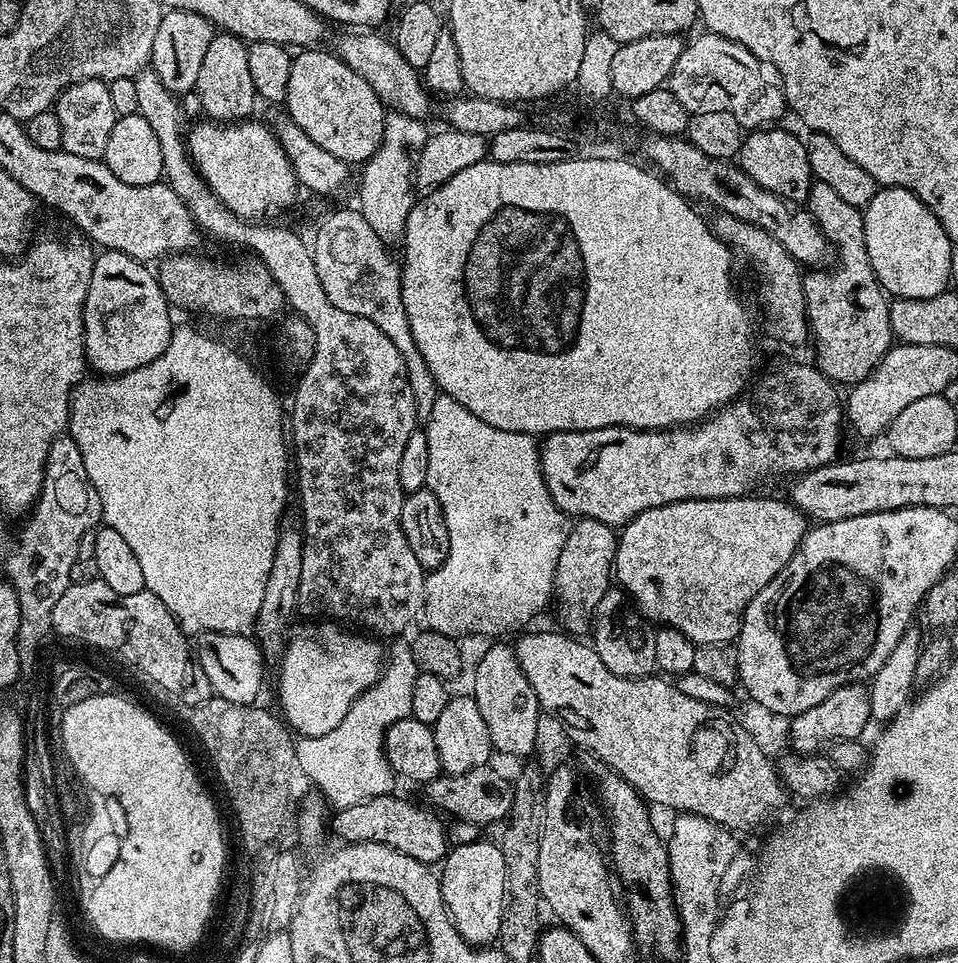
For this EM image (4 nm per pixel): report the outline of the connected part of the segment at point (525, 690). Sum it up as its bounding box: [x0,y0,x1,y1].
[470,642,540,757]

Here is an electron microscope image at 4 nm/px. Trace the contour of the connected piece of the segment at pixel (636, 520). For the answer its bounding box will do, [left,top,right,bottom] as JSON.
[614,496,810,646]

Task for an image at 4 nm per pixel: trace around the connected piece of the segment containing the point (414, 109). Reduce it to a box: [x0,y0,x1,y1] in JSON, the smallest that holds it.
[335,30,433,120]

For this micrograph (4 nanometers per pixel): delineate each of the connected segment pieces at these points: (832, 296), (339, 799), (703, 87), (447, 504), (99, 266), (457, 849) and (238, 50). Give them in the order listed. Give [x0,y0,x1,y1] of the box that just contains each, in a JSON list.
[[803,180,894,386],[295,643,416,809],[666,32,788,130],[422,394,573,638],[84,251,174,377],[439,838,506,946],[194,31,258,122]]

